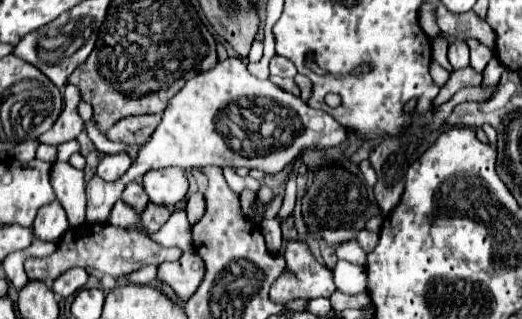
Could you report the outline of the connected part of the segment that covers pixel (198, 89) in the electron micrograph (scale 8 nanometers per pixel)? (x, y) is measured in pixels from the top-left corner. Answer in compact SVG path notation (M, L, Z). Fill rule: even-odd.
M226 59L216 63L214 69L206 73L198 73L194 79L186 81L186 85L168 101L162 123L150 137L146 145L140 147L136 161L130 165L130 169L118 179L118 181L104 181L98 175L94 175L86 185L86 197L88 197L88 211L86 219L88 223L106 223L114 203L120 199L124 187L144 177L150 169L162 169L162 167L182 167L182 169L196 169L206 165L216 167L246 167L246 169L260 169L262 173L280 173L292 159L300 155L302 149L326 149L334 147L338 143L344 143L348 139L348 129L340 125L332 115L326 111L318 111L308 107L300 97L286 93L284 89L276 87L272 81L260 81L246 69L246 63L242 59Z

